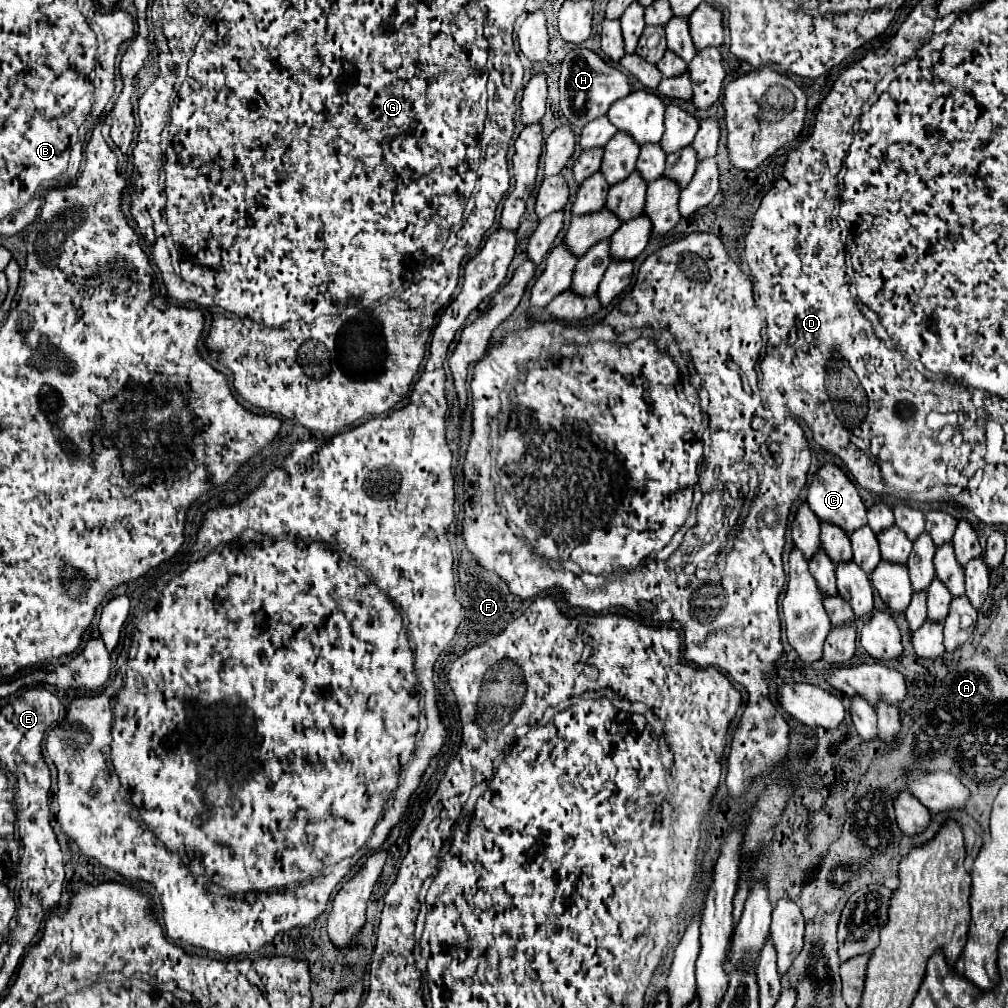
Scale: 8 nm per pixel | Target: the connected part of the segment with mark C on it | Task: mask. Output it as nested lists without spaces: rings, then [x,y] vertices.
[[[824,465],[816,473],[816,477],[808,489],[808,505],[820,523],[834,523],[836,527],[842,527],[842,531],[846,531],[846,535],[852,535],[858,527],[864,527],[864,523],[866,523],[866,507],[858,495],[856,485],[836,465]]]

